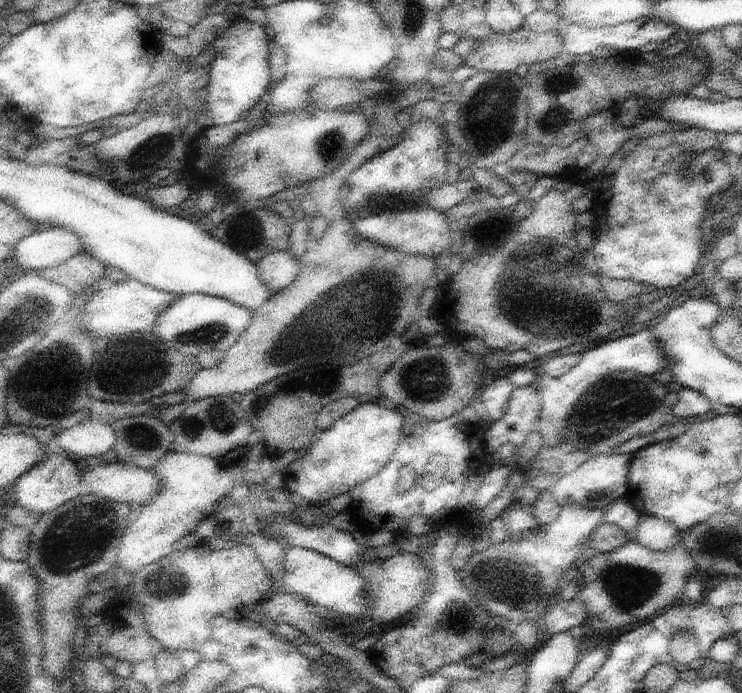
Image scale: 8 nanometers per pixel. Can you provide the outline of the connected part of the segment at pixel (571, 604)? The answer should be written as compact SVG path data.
M574 597L572 600L556 604L540 623L550 636L554 636L577 628L584 620L586 620L585 604L578 597Z

